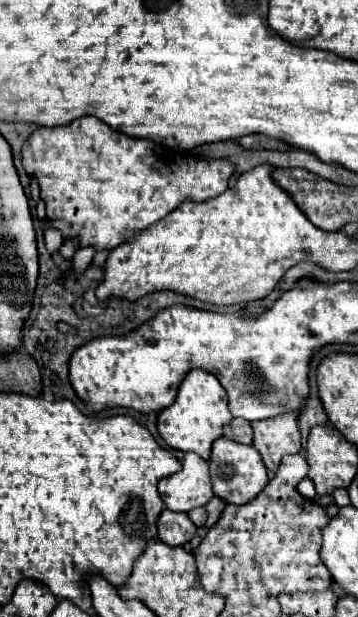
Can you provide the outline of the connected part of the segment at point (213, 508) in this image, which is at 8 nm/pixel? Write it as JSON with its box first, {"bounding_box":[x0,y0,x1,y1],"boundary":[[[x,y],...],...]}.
{"bounding_box":[205,496,225,528],"boundary":[[[213,496],[205,508],[207,508],[207,512],[209,512],[209,518],[207,518],[207,528],[211,528],[211,526],[215,526],[215,524],[217,524],[217,520],[221,518],[223,508],[225,508],[225,502],[223,502],[221,498]]]}

